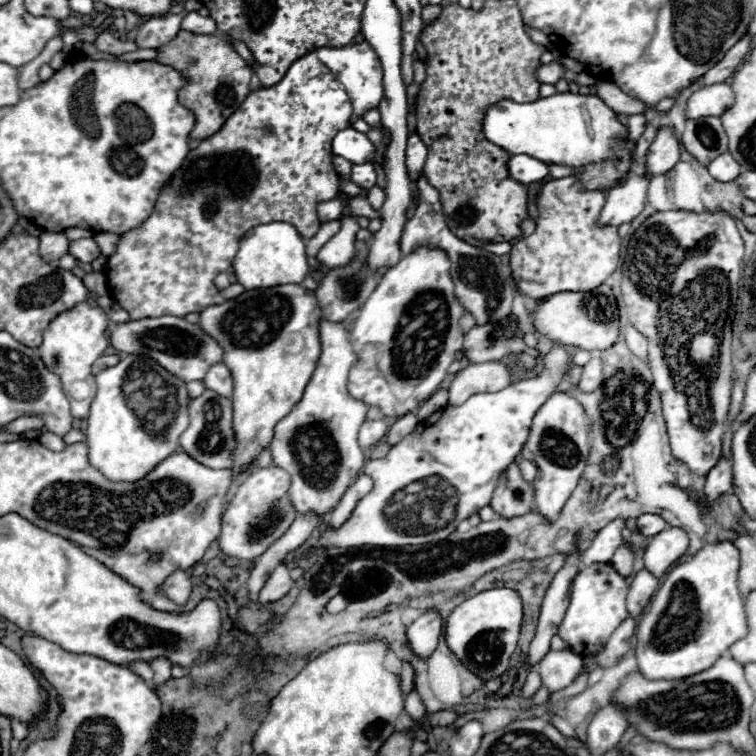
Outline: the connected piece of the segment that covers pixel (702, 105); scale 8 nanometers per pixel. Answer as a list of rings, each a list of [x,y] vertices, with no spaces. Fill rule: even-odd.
[[[727,82],[703,86],[691,94],[687,100],[687,118],[703,118],[703,116],[721,116],[729,106],[733,106],[735,96]]]

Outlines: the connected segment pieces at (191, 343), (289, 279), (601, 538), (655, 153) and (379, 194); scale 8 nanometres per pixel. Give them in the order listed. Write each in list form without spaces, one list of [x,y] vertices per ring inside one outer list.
[[[159,316],[159,318],[131,320],[127,324],[111,324],[107,332],[111,338],[111,346],[117,352],[149,354],[155,362],[165,366],[165,370],[169,370],[173,376],[181,378],[183,382],[203,380],[207,370],[223,360],[221,344],[213,336],[203,332],[197,324],[191,324],[179,316]]]
[[[287,222],[259,224],[241,238],[239,252],[233,260],[233,270],[235,270],[237,282],[245,286],[245,290],[269,288],[279,284],[301,284],[309,274],[305,240],[297,232],[297,228]]]
[[[617,518],[609,522],[605,528],[601,528],[595,538],[591,540],[589,548],[583,552],[583,564],[595,564],[595,562],[611,562],[615,550],[621,546],[621,530],[625,528],[625,520]]]
[[[659,128],[653,144],[647,152],[647,174],[665,174],[679,160],[679,140],[673,128]]]
[[[373,186],[373,188],[367,192],[367,200],[369,200],[369,204],[371,204],[373,210],[379,210],[379,208],[383,206],[383,202],[385,202],[385,192],[383,192],[379,186]]]

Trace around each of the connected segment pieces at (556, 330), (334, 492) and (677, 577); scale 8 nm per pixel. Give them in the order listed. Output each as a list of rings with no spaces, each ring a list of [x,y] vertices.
[[[603,284],[593,292],[561,292],[549,296],[545,302],[535,304],[535,328],[549,336],[553,342],[575,346],[583,350],[607,350],[619,340],[619,310],[613,290]]]
[[[321,320],[319,336],[323,346],[319,364],[303,392],[303,398],[275,426],[275,434],[269,444],[273,462],[291,476],[289,496],[293,498],[299,514],[305,510],[329,514],[365,464],[363,448],[357,444],[357,432],[367,418],[369,404],[353,398],[347,390],[347,376],[357,362],[357,354],[353,352],[347,330],[341,330],[341,324]]]
[[[715,542],[703,546],[689,562],[677,564],[655,592],[649,610],[637,626],[637,660],[639,672],[647,680],[681,680],[713,666],[713,662],[729,650],[729,646],[747,634],[747,618],[743,598],[737,590],[739,554],[733,542]]]

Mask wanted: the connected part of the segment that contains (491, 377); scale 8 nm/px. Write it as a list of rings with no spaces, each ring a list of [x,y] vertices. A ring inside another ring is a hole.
[[[491,360],[481,364],[469,364],[455,374],[449,388],[449,404],[457,406],[465,398],[479,392],[497,392],[511,384],[511,366],[503,360]]]

